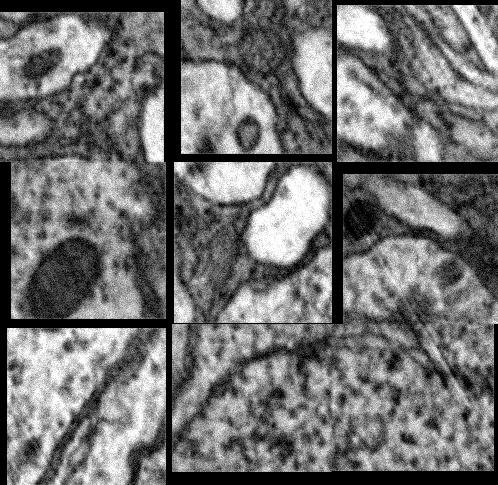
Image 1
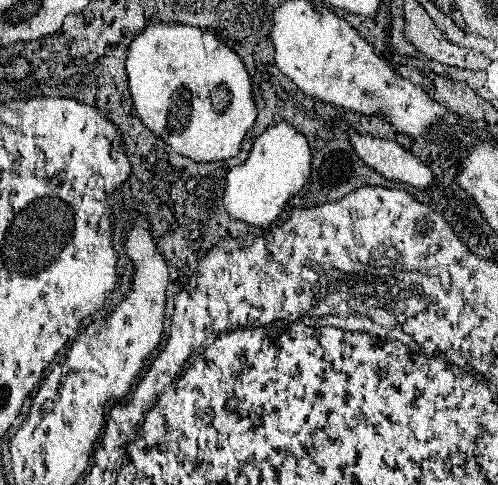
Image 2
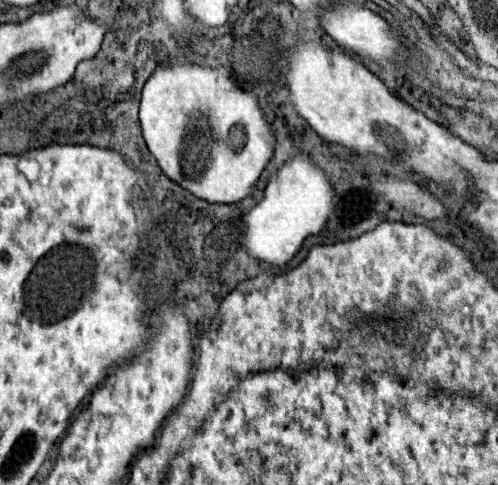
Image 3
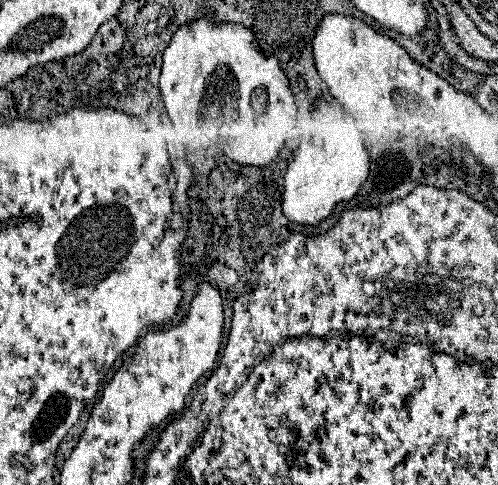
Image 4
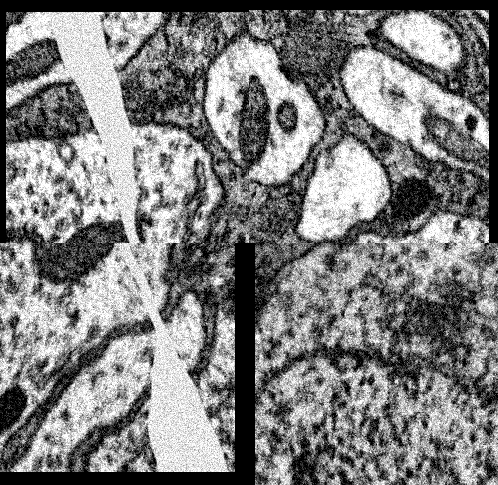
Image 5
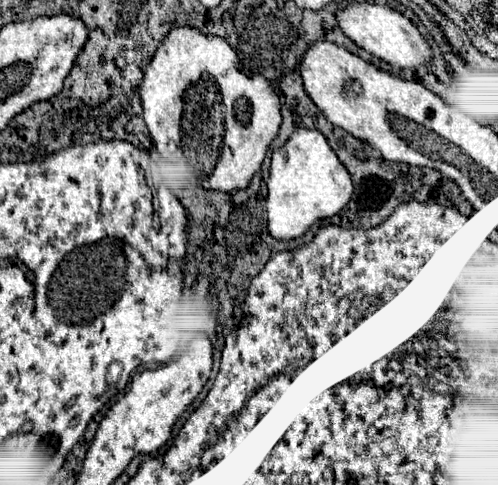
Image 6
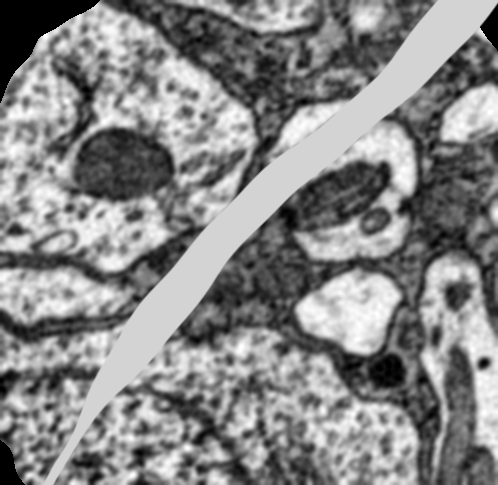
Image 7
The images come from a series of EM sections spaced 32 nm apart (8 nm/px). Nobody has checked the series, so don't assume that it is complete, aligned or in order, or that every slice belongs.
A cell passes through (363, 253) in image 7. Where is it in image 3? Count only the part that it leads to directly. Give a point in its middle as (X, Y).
(187, 111)

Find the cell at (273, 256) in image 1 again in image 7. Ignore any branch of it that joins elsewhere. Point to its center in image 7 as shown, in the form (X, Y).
(351, 312)

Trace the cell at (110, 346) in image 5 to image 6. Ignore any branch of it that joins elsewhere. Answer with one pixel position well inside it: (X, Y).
(139, 424)

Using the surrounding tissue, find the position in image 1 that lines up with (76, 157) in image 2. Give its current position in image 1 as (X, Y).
(103, 198)

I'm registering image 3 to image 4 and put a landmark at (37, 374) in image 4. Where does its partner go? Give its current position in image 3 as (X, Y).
(7, 413)

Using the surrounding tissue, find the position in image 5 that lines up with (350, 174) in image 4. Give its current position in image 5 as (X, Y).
(369, 197)

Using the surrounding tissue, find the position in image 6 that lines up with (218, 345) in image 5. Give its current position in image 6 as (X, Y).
(222, 375)

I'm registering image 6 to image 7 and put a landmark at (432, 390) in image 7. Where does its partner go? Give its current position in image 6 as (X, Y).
(421, 171)

